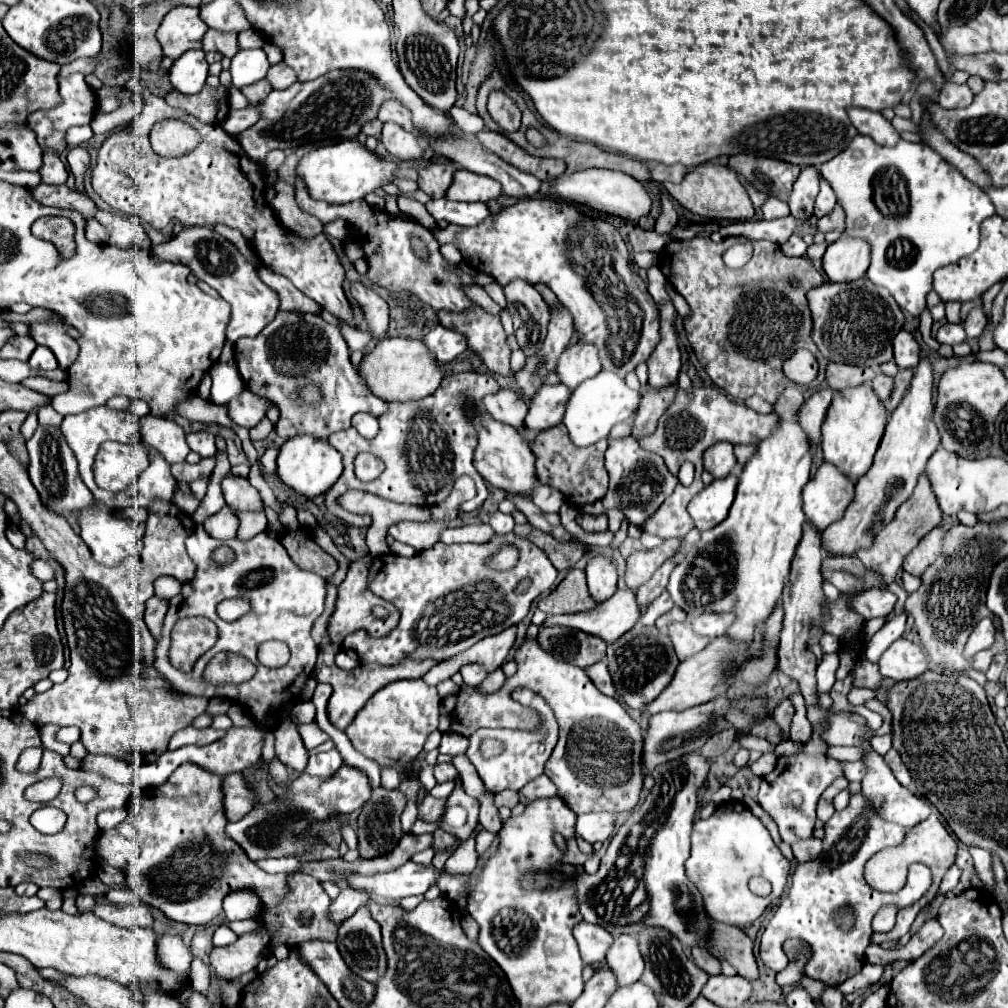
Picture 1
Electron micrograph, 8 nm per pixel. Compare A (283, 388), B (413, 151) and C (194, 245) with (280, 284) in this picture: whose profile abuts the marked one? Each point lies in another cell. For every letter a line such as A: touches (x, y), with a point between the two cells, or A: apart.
A: touches (300, 312)
B: apart
C: touches (269, 287)

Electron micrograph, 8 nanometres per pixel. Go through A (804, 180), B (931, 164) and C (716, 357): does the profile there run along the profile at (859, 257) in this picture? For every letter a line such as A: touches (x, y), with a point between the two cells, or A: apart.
A: apart
B: touches (869, 247)
C: touches (823, 274)

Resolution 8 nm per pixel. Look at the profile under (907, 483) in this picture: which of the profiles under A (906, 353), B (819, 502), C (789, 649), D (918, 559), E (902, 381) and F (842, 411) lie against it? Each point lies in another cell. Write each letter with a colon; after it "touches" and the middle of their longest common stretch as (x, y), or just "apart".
A: touches (920, 359)
B: touches (845, 508)
C: touches (820, 543)
D: apart
E: touches (906, 391)
F: touches (877, 449)

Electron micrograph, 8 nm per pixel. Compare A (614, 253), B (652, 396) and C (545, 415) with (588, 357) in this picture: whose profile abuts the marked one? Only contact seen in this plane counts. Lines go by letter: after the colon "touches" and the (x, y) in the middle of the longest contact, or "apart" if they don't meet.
A: touches (597, 351)
B: apart
C: touches (566, 386)

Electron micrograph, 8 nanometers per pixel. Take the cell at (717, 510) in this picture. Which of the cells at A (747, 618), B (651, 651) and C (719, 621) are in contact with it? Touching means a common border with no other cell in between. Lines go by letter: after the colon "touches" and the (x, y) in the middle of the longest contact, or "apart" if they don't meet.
A: touches (729, 508)
B: apart
C: apart

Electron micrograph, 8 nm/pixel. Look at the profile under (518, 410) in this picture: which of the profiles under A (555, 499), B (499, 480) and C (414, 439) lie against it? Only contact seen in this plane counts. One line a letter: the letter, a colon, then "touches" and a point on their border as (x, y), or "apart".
A: apart
B: touches (501, 420)
C: touches (487, 394)

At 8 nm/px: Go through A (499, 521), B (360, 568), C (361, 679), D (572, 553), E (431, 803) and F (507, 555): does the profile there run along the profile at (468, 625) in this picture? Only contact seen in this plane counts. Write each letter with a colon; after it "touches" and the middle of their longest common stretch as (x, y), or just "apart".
A: touches (504, 533)
B: touches (381, 599)
C: touches (399, 662)
D: touches (538, 548)
E: apart
F: touches (498, 551)

